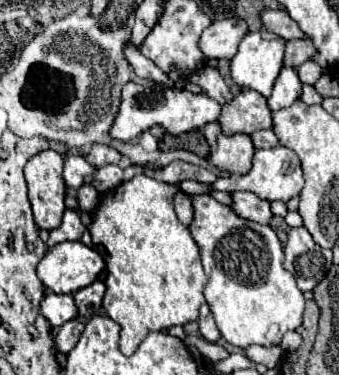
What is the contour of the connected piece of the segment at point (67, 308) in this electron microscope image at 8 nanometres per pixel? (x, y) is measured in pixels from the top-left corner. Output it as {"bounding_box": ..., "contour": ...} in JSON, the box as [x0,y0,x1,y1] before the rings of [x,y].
{"bounding_box":[39,291,77,327],"contour":[[[45,291],[39,313],[51,323],[51,327],[61,327],[65,321],[77,317],[77,307],[71,295],[57,295],[53,291]]]}

